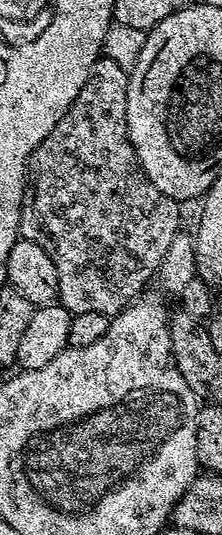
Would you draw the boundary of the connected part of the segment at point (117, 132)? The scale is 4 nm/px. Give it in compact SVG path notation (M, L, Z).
M100 56L99 60L93 63L89 79L85 83L85 87L81 87L77 99L73 99L69 111L65 111L65 115L57 123L57 127L53 127L53 131L49 131L49 135L45 135L45 139L41 139L41 143L27 159L26 188L23 191L23 208L19 211L19 231L22 240L37 243L37 247L41 247L45 251L45 255L49 255L49 259L53 259L53 267L57 267L58 304L65 306L73 315L81 311L101 311L107 317L112 318L116 313L121 312L156 280L161 263L165 259L173 239L181 232L180 202L157 191L157 187L153 187L153 183L149 183L149 179L137 159L133 143L129 139L127 130L128 76L128 70L117 67L117 63L113 63L113 59Z

